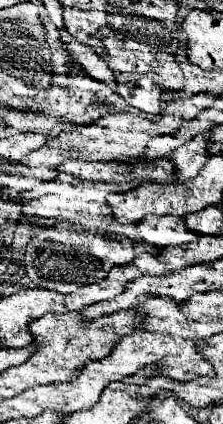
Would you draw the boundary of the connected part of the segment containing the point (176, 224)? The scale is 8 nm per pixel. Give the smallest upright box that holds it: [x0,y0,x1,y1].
[135,215,197,247]

